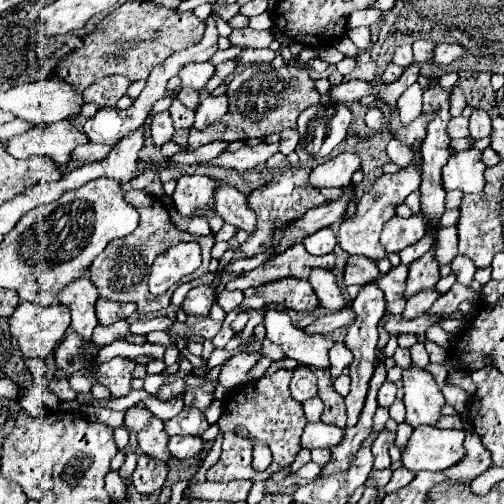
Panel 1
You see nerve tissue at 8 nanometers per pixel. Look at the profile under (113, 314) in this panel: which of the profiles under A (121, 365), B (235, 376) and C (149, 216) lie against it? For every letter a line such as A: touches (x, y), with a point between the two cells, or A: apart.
A: apart
B: apart
C: touches (119, 301)

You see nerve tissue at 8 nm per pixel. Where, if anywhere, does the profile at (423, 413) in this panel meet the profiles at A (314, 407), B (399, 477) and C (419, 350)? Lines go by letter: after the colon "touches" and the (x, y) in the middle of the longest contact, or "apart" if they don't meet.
A: apart
B: apart
C: touches (418, 366)

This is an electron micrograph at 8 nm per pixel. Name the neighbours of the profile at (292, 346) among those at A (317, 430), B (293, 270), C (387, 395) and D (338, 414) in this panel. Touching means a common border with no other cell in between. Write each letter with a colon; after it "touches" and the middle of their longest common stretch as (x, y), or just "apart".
A: apart
B: apart
C: apart
D: touches (321, 370)

